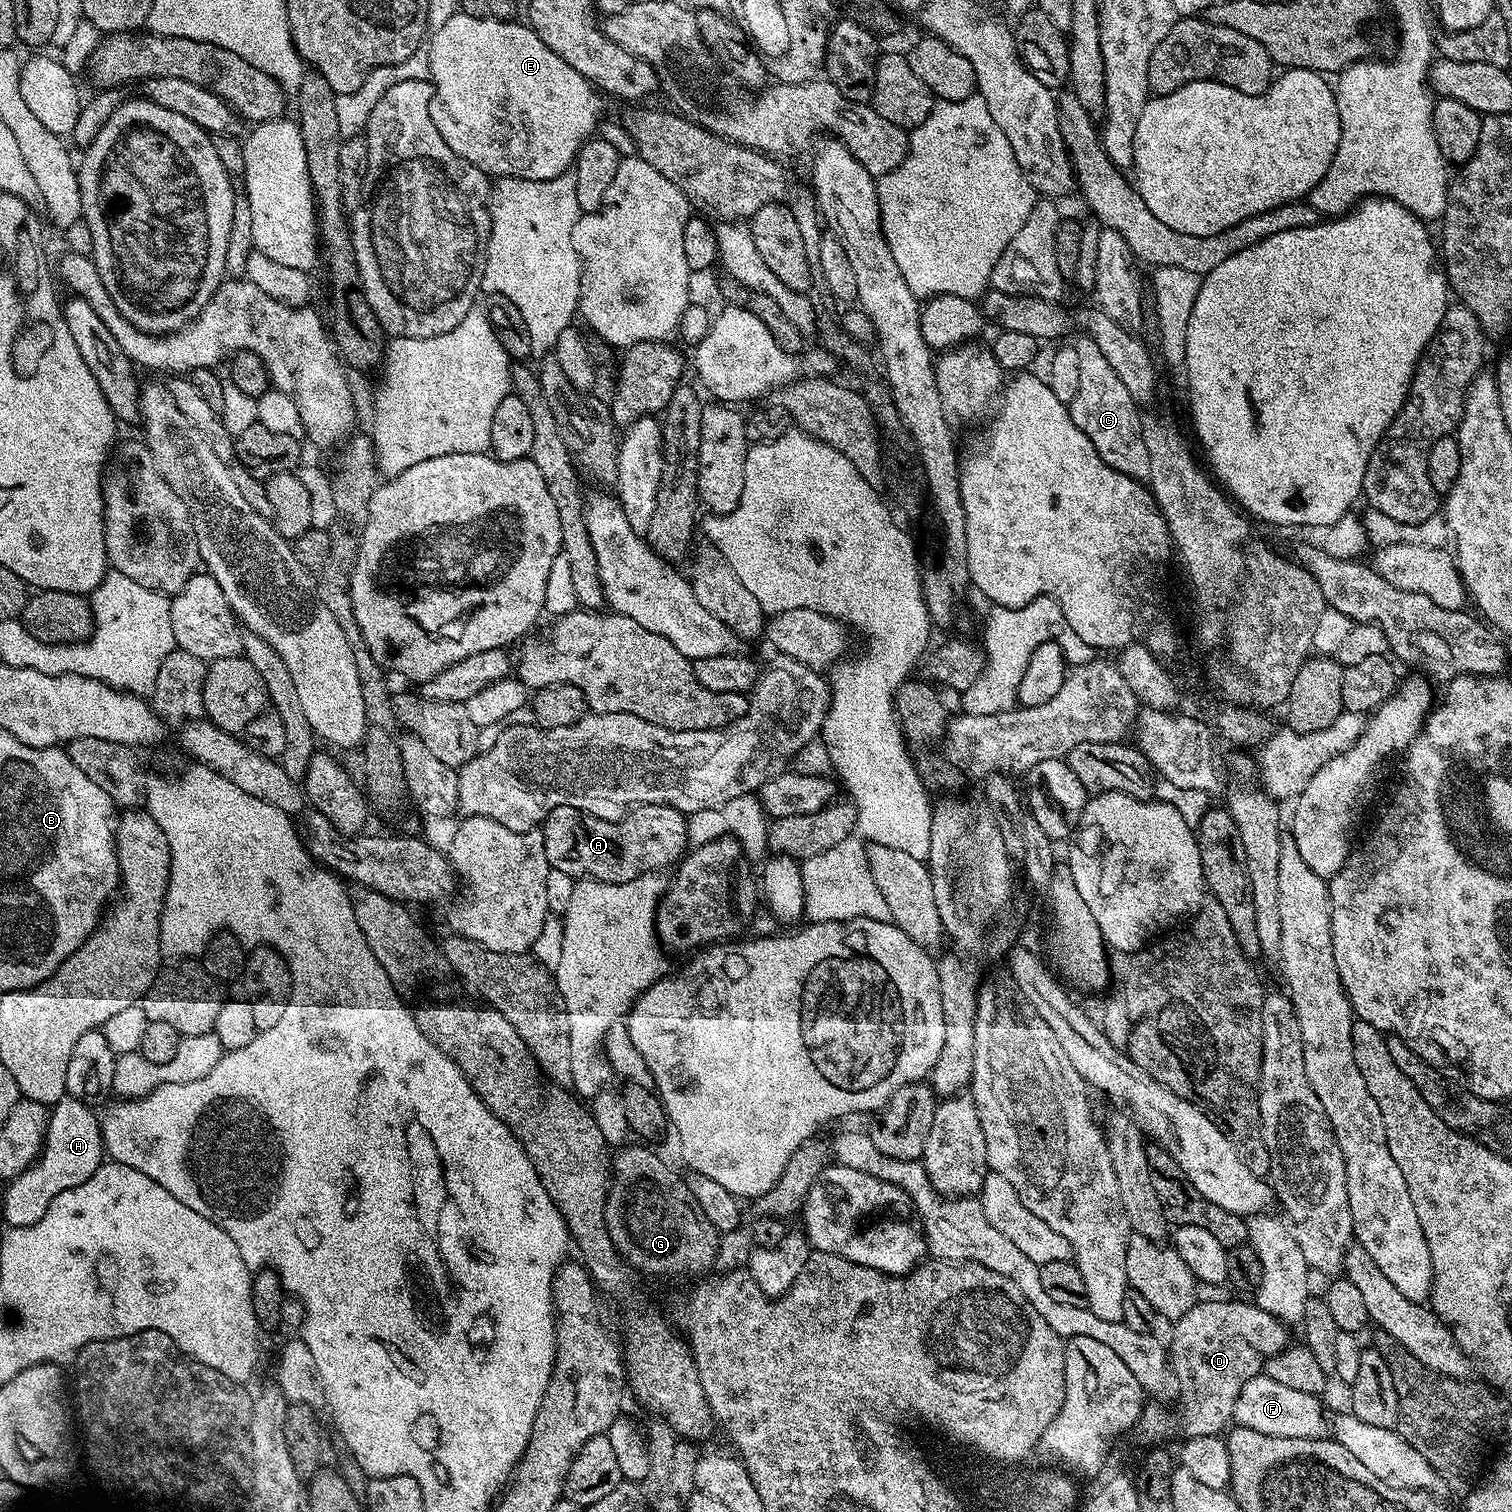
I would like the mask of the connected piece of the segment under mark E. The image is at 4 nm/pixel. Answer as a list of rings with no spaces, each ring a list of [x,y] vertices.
[[[462,11],[447,17],[443,23],[444,25],[436,32],[436,45],[433,46],[432,52],[430,51],[430,79],[434,85],[434,100],[438,105],[436,125],[442,138],[446,138],[446,146],[450,146],[454,154],[466,158],[466,162],[478,166],[478,170],[488,173],[492,178],[517,176],[523,180],[549,180],[565,175],[571,169],[568,167],[574,164],[586,141],[595,133],[592,131],[600,120],[600,100],[596,97],[597,89],[582,74],[578,74],[574,66],[567,64],[562,56],[554,54],[554,50],[550,50],[550,46],[546,46],[546,42],[542,42],[542,38],[538,38],[538,34],[528,27],[527,23],[470,18],[470,14]]]

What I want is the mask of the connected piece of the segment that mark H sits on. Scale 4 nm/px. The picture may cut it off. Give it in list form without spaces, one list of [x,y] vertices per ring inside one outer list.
[[[65,1094],[51,1109],[44,1147],[38,1159],[22,1175],[7,1183],[2,1202],[11,1227],[33,1225],[41,1220],[50,1202],[66,1189],[80,1186],[100,1169],[106,1160],[103,1123],[87,1101]]]

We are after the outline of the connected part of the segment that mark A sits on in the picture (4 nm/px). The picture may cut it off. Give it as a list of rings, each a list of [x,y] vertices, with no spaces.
[[[563,804],[555,808],[542,825],[546,858],[552,868],[573,878],[591,878],[606,883],[630,882],[647,872],[660,872],[667,864],[675,865],[685,855],[690,844],[688,819],[685,813],[673,808],[657,808],[617,822]]]

